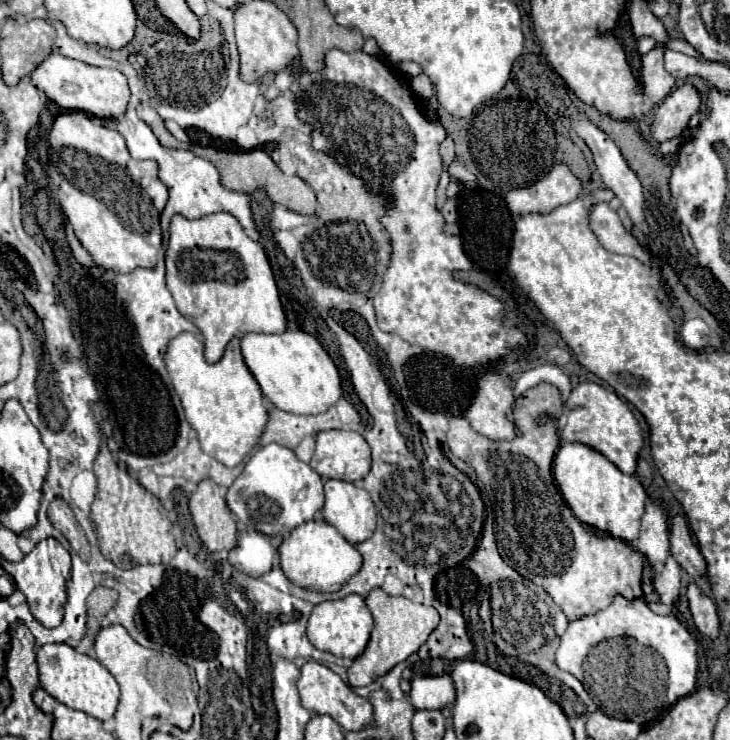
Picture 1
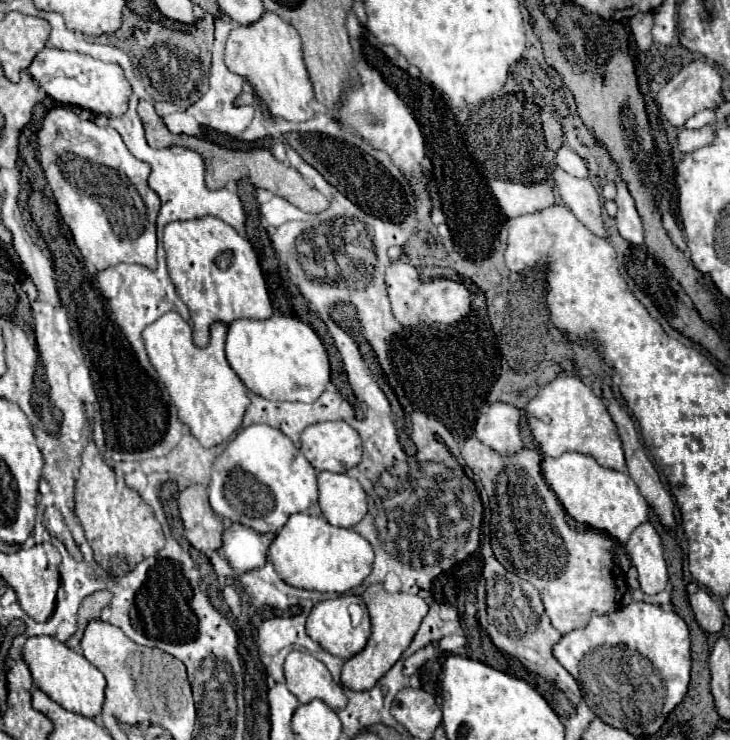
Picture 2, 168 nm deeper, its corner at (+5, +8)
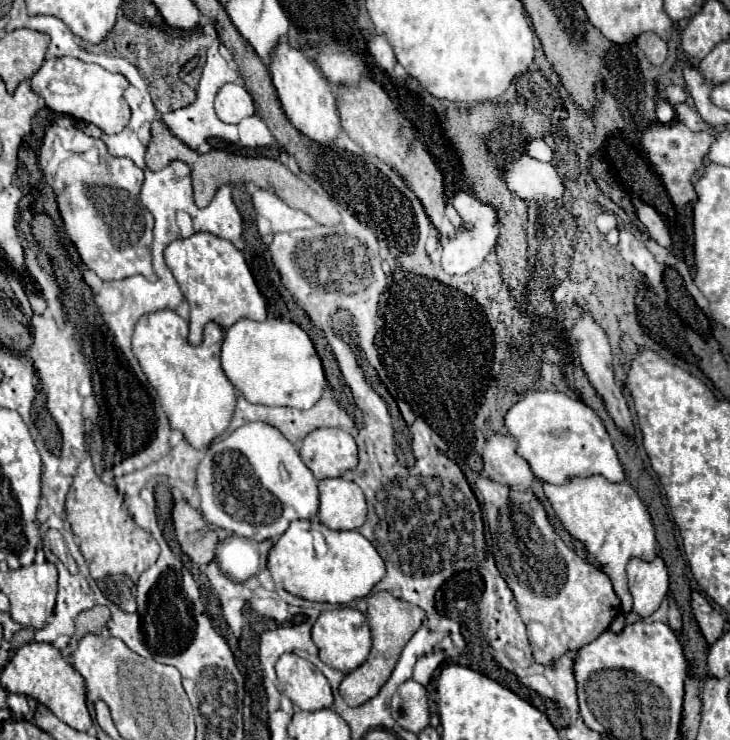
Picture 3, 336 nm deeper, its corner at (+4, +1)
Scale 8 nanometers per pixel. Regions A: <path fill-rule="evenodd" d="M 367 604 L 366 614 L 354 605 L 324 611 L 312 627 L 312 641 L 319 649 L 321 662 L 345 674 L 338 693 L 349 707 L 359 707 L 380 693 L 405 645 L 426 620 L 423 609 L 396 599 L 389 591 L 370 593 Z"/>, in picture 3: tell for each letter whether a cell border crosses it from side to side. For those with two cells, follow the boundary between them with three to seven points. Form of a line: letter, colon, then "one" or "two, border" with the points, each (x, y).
A: two, border (366, 614), (371, 637), (369, 654), (366, 659), (345, 674)

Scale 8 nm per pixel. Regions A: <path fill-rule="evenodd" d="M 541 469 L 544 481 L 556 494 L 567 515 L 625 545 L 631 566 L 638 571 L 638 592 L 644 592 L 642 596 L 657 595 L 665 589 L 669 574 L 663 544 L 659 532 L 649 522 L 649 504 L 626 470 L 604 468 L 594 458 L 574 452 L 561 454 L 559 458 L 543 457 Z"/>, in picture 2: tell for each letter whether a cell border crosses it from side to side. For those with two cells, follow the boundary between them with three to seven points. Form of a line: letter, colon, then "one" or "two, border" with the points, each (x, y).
A: two, border (648, 521), (642, 523), (629, 536), (625, 544)

